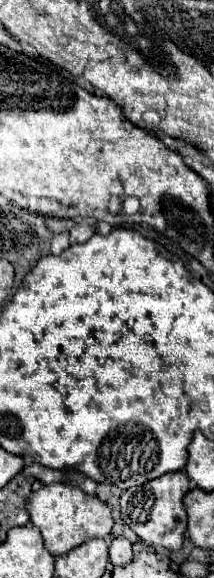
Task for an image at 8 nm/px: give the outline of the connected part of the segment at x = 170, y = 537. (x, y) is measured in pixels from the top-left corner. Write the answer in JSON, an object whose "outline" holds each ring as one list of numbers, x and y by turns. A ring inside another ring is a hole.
{"outline":[[174,471,168,475,162,475,160,479,154,479,146,485,126,489,120,497,120,509,122,509,122,521,148,545,164,547,168,551,178,551,184,543,186,533,186,509,182,505,182,499,186,491,190,489,190,479,186,471],[150,491,154,497,152,511,150,511]]}

